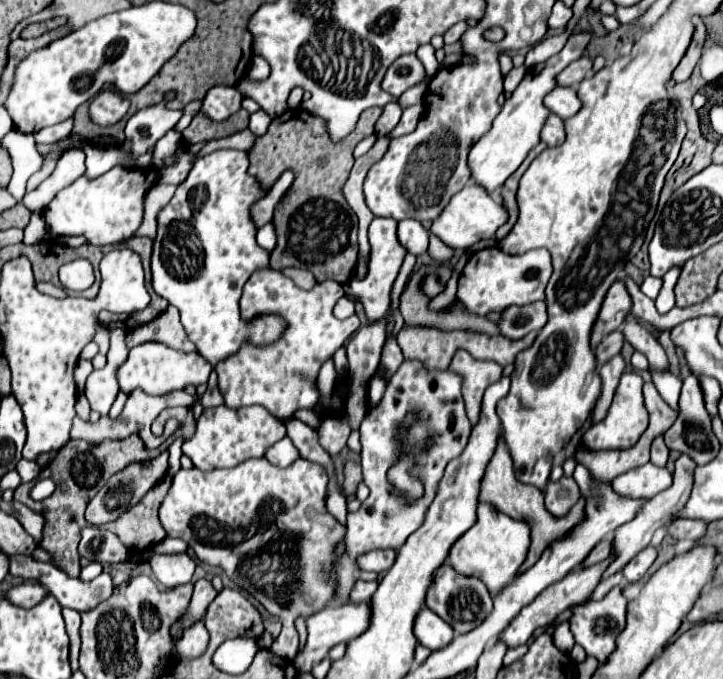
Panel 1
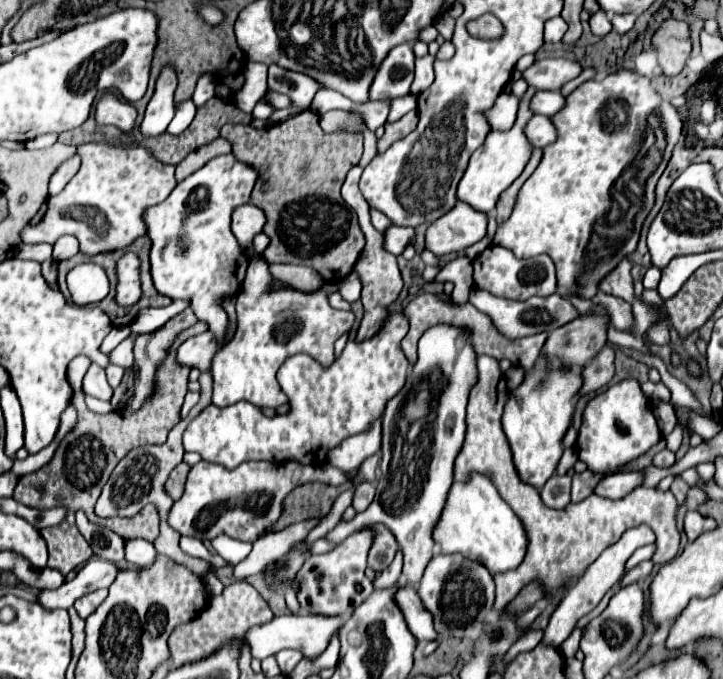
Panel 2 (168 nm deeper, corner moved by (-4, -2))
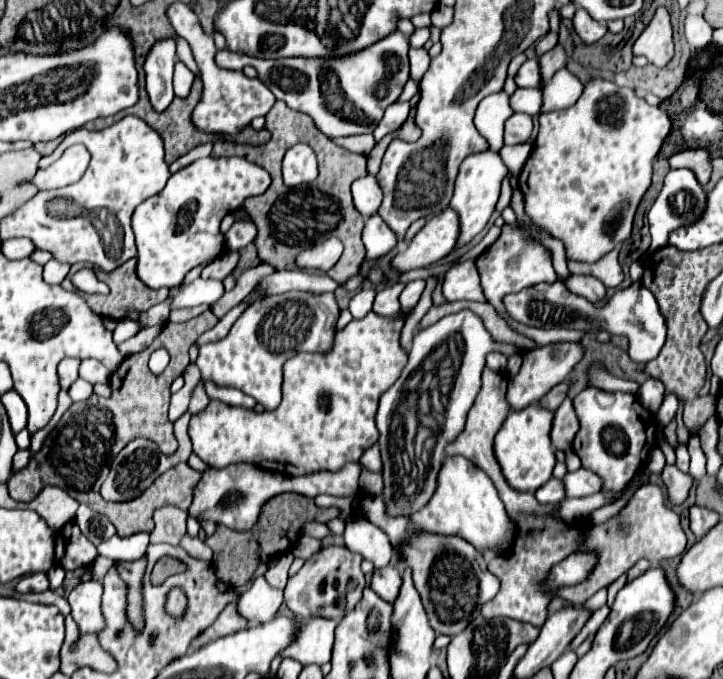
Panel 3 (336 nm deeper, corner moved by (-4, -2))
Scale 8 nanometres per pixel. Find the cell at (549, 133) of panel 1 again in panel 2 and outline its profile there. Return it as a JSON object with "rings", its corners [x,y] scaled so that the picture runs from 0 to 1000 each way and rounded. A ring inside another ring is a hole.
{"rings":[[[737,169],[729,178],[729,184],[723,187],[723,196],[737,216],[754,216],[754,214],[765,211],[765,205],[770,199],[765,181],[754,169]]]}

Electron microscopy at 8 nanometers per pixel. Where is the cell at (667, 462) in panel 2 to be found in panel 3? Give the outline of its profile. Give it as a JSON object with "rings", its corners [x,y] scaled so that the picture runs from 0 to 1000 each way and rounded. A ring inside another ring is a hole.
{"rings":[[[920,685],[914,700],[917,700],[917,708],[923,714],[928,741],[934,741],[934,744],[945,741],[947,732],[950,732],[950,726],[953,726],[953,717],[956,717],[959,705],[950,697],[942,697],[934,685]]]}

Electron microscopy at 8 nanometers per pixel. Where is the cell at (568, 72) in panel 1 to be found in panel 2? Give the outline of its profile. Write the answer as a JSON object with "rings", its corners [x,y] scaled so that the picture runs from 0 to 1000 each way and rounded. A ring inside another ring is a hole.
{"rings":[[[740,87],[740,93],[723,105],[723,116],[732,128],[773,134],[776,125],[795,116],[804,108],[798,90],[784,87]]]}

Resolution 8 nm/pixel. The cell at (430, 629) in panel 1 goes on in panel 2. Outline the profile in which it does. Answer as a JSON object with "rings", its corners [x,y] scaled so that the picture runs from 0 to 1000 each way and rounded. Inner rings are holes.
{"rings":[[[566,862],[560,865],[552,865],[544,876],[549,894],[555,897],[557,909],[560,909],[560,918],[566,923],[566,929],[582,944],[582,941],[591,941],[591,944],[599,944],[604,941],[604,932],[599,929],[599,912],[593,906],[593,900],[588,900],[582,882],[577,879],[577,870]]]}

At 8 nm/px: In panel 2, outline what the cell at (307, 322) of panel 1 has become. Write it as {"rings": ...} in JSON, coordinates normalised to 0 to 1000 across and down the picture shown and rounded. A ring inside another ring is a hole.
{"rings":[[[364,378],[347,381],[342,405],[328,432],[328,487],[322,499],[300,517],[292,538],[295,552],[295,596],[314,599],[317,594],[344,591],[355,599],[383,602],[397,594],[397,582],[389,576],[380,549],[391,532],[411,520],[425,520],[444,538],[463,532],[463,499],[488,482],[488,461],[461,455],[452,443],[452,432],[463,429],[461,420],[447,420],[436,432],[419,432],[411,426],[372,429],[378,408],[369,399]],[[394,479],[394,487],[383,490],[383,482]]]}

